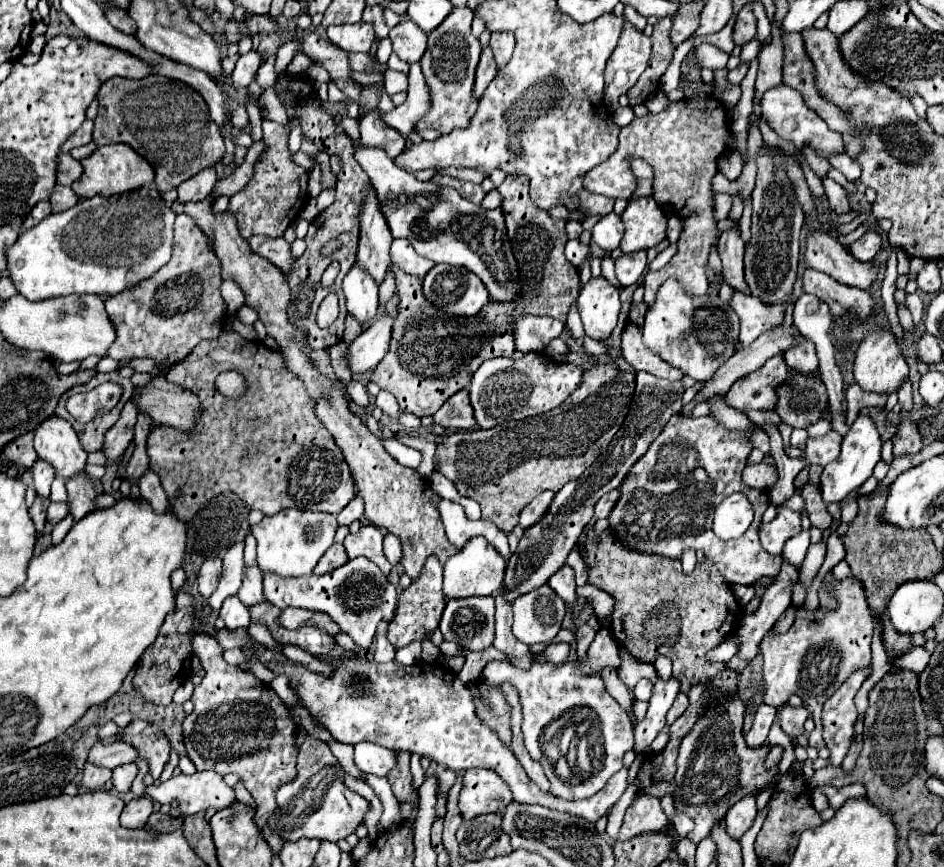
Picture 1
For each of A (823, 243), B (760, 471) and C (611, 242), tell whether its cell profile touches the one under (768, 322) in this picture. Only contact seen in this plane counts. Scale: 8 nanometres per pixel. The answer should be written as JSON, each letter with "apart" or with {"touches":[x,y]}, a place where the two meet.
{"A":"apart","B":"apart","C":"apart"}

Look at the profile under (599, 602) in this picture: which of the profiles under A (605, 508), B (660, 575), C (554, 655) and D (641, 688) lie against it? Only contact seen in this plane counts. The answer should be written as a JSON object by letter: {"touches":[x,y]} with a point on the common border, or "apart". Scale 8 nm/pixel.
{"A":"apart","B":{"touches":[610,596]},"C":"apart","D":"apart"}

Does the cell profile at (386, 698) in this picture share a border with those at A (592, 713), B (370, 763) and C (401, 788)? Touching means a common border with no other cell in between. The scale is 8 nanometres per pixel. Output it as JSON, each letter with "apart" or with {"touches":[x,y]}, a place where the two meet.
{"A":{"touches":[589,796]},"B":{"touches":[376,744]},"C":{"touches":[403,750]}}

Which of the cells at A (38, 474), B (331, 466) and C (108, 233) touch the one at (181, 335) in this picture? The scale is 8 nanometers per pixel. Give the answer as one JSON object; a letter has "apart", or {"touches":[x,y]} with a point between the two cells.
{"A":"apart","B":{"touches":[197,344]},"C":{"touches":[156,271]}}

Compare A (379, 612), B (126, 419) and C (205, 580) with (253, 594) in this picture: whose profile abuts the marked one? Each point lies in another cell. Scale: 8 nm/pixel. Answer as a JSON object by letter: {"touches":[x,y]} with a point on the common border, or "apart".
{"A":{"touches":[262,586]},"B":"apart","C":"apart"}

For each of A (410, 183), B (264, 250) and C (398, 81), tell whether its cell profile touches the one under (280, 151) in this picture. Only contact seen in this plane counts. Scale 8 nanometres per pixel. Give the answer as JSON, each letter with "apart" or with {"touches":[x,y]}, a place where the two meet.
{"A":"apart","B":{"touches":[265,235]},"C":"apart"}

